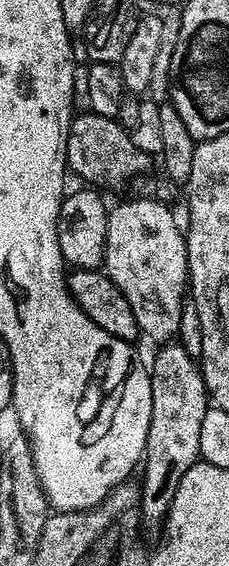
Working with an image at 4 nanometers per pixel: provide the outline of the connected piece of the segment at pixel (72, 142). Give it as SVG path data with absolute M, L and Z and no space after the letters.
M91 111L73 116L68 129L66 143L68 169L76 172L82 182L92 187L100 185L120 185L123 181L132 181L135 177L143 178L151 167L153 158L142 147L134 147L131 132L119 124L117 118L103 117Z

